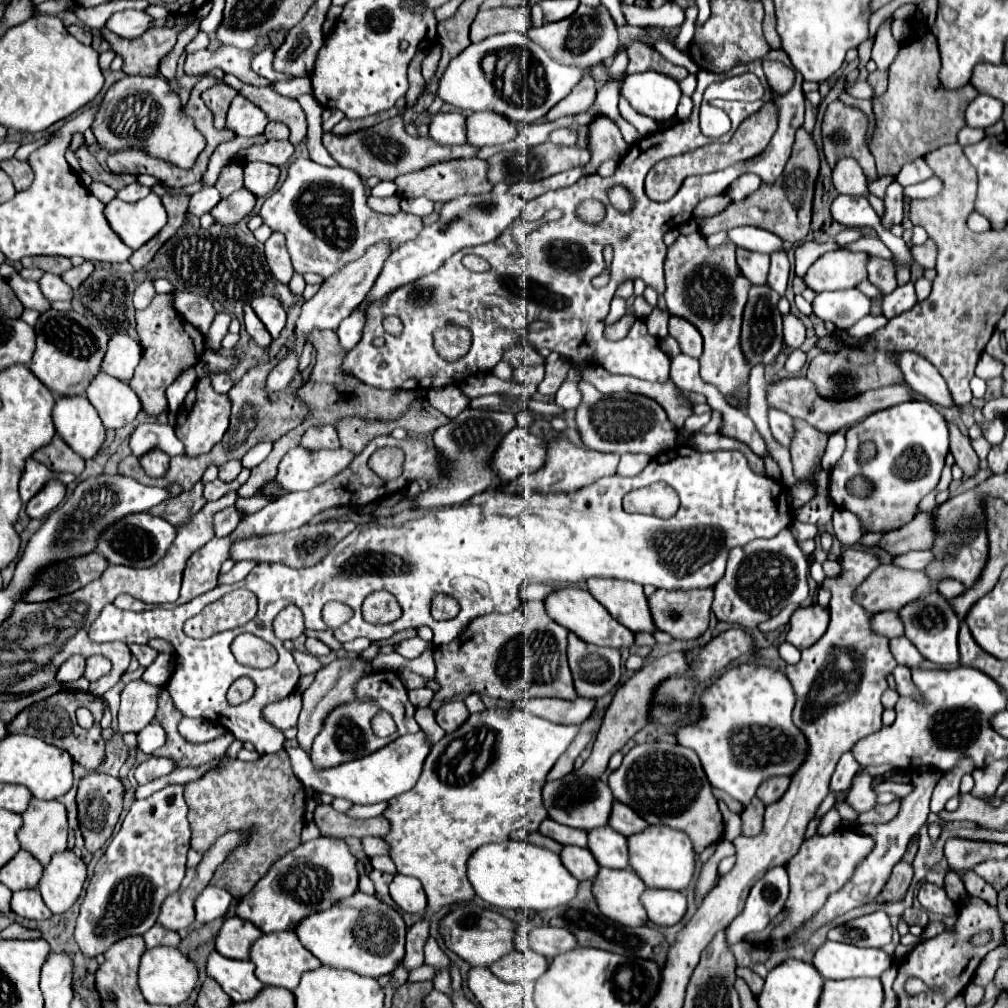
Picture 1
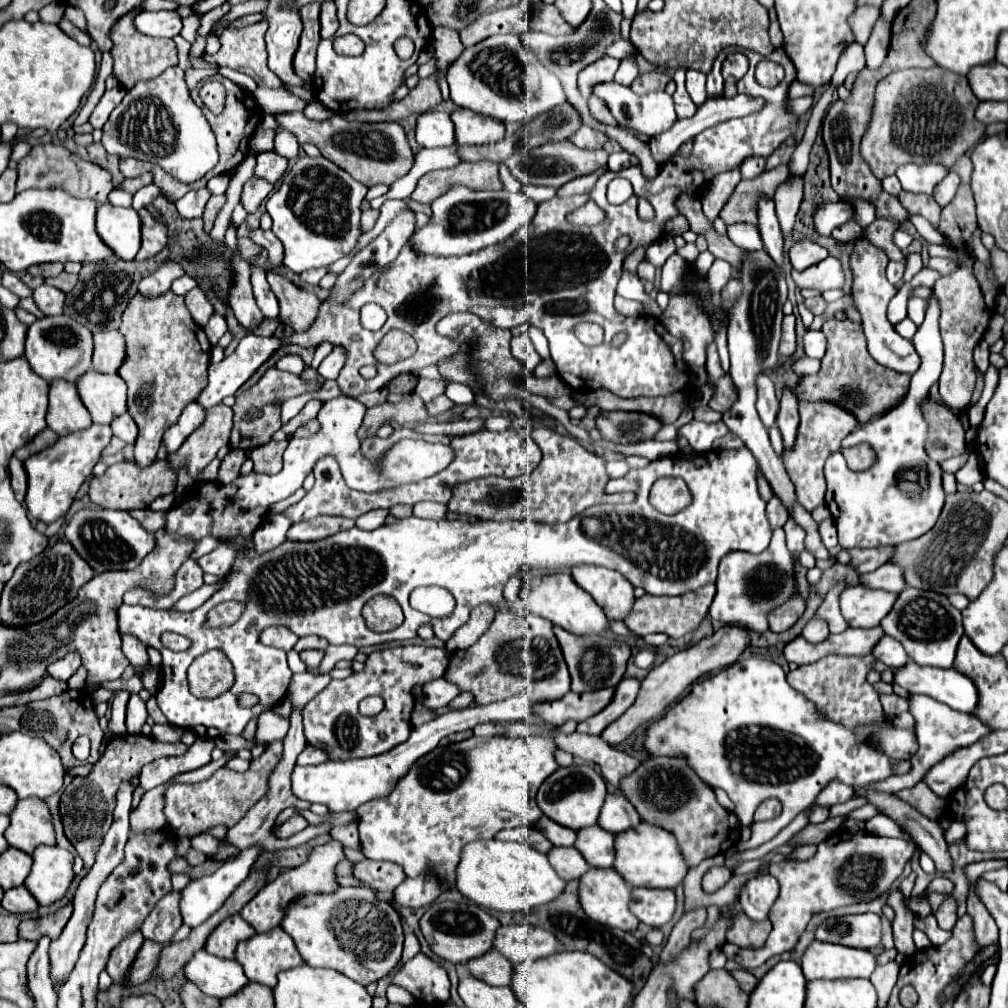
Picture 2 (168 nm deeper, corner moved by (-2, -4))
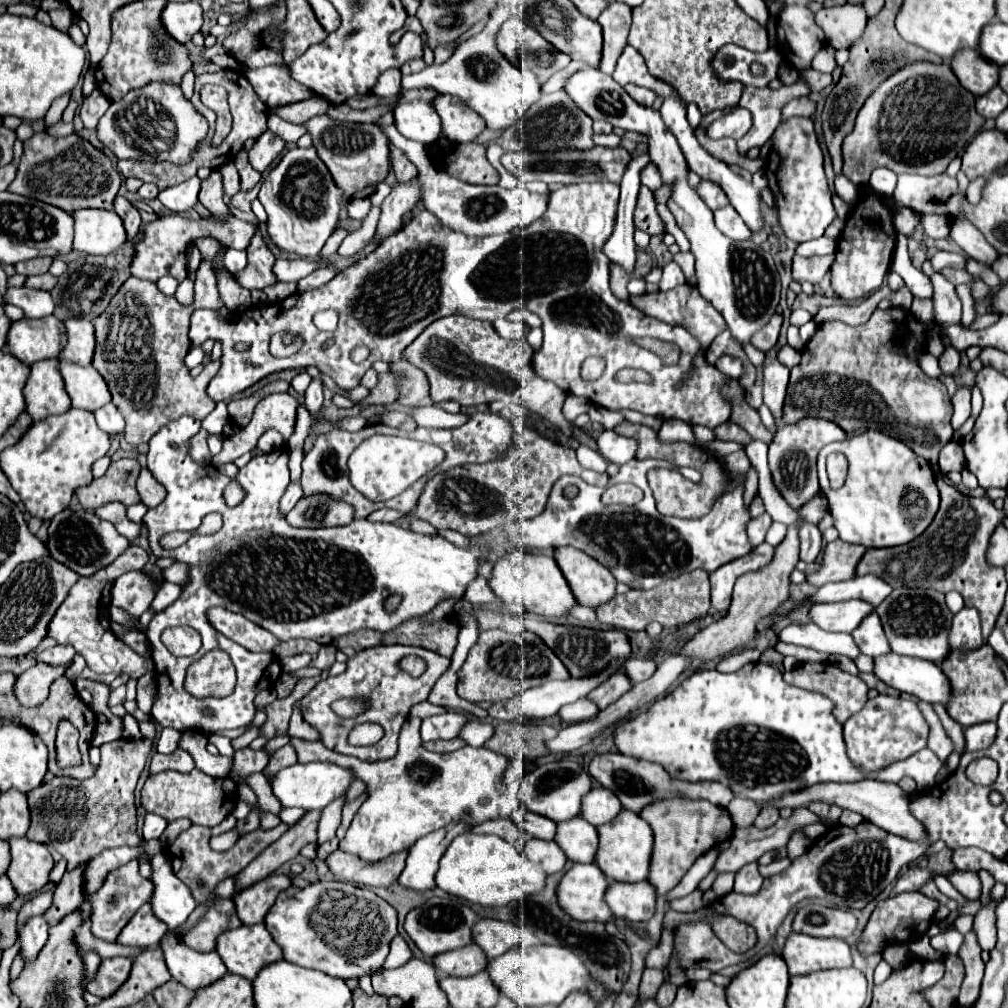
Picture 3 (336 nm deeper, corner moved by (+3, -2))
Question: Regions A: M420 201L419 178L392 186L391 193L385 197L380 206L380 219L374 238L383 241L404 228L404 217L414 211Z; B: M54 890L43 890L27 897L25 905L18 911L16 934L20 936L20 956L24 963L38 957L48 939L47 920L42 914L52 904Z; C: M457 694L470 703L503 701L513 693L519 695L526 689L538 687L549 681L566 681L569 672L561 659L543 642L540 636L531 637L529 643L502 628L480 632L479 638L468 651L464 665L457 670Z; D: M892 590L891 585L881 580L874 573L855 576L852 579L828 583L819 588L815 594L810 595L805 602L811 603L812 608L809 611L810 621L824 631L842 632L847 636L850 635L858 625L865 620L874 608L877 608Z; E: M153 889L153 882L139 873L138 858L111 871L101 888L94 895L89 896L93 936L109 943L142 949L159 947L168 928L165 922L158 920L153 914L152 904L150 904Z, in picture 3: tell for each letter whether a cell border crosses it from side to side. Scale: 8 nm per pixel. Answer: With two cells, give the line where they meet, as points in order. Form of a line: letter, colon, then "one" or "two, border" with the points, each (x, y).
A: one
B: two, border (41, 915), (36, 914), (32, 916), (19, 930), (19, 934)
C: one
D: two, border (812, 604), (821, 601), (840, 601), (856, 598), (867, 600), (874, 607)
E: two, border (149, 902), (145, 902), (130, 917), (116, 937), (116, 942)

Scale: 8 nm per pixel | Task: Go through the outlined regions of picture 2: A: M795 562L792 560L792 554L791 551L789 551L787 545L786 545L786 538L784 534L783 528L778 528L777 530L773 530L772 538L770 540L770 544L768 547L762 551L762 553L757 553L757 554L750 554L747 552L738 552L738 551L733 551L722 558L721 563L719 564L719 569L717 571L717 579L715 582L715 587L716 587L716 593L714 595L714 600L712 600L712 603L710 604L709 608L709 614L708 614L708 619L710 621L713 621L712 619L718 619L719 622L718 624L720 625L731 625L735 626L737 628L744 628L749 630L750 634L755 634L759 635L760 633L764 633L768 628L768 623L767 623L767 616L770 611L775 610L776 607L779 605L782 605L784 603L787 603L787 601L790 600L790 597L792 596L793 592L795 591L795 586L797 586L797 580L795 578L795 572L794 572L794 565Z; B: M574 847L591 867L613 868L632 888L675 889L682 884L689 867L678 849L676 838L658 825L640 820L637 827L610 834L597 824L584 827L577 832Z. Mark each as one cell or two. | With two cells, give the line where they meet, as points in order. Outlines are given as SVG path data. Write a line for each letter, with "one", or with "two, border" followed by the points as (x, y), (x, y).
A: one
B: two, border (614, 834), (614, 851), (613, 867)

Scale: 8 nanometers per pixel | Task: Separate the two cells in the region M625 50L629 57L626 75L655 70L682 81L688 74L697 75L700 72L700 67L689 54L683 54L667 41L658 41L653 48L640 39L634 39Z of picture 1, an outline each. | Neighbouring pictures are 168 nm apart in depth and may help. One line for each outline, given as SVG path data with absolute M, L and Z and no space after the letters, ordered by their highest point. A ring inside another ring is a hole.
M640 39L630 41L625 50L629 57L629 63L625 70L626 75L655 70L679 81L688 77L689 72L685 67L665 60L656 48L640 41Z
M658 41L655 44L656 50L660 52L661 55L667 61L675 63L675 65L685 67L689 74L697 75L700 72L700 67L694 63L694 60L689 54L683 54L680 50L676 49L675 45L668 43L667 41Z

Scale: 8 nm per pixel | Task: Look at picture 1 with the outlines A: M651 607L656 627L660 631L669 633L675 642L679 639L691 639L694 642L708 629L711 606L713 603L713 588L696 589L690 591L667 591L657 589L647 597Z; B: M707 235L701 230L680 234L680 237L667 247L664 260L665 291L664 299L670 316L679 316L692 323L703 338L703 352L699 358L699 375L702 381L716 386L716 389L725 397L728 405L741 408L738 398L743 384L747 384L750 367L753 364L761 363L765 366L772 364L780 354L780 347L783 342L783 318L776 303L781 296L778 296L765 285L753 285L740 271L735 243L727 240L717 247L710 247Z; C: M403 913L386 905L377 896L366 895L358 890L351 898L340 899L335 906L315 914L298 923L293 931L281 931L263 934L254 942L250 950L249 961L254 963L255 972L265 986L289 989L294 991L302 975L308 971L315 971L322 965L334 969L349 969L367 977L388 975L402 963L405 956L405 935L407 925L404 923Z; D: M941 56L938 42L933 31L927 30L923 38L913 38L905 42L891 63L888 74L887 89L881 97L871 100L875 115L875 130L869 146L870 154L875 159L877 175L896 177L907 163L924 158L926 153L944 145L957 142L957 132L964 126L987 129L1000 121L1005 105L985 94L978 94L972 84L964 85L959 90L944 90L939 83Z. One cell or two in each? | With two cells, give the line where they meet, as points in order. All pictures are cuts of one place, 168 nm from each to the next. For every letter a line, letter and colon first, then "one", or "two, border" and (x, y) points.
A: one
B: two, border (753, 285), (749, 289), (744, 305), (740, 328), (740, 345), (743, 353), (752, 364)
C: two, border (295, 930), (297, 938), (322, 964)
D: two, border (979, 94), (965, 109), (964, 122), (966, 125)

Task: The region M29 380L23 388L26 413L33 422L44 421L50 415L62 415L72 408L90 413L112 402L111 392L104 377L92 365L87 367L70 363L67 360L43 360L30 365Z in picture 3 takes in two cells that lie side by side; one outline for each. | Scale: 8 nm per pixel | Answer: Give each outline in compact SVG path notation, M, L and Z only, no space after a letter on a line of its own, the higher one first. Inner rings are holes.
M43 360L30 365L31 373L23 392L26 413L29 413L33 422L44 421L50 415L62 415L72 409L58 362Z
M59 360L58 366L72 408L94 413L112 402L109 386L92 365L85 367L67 360Z

